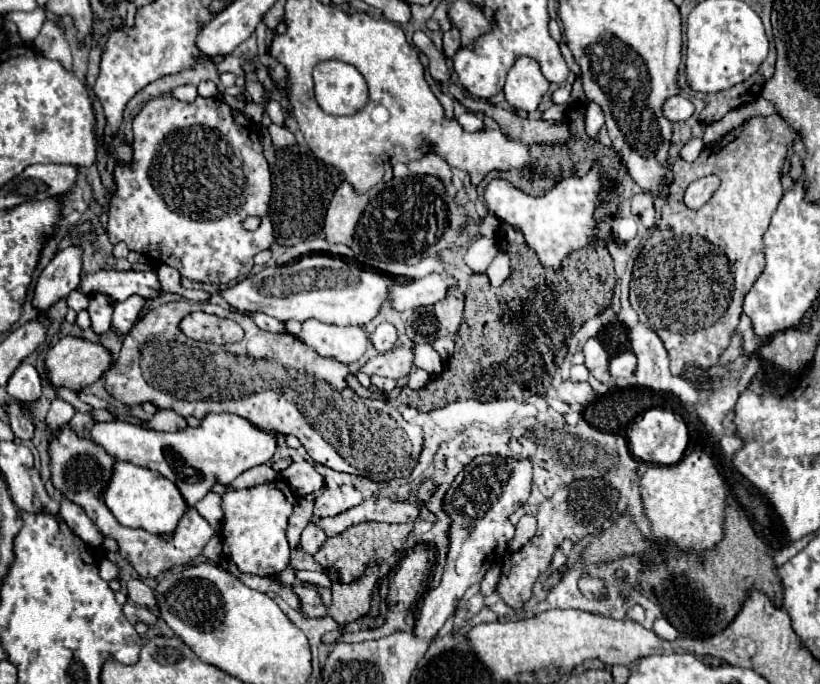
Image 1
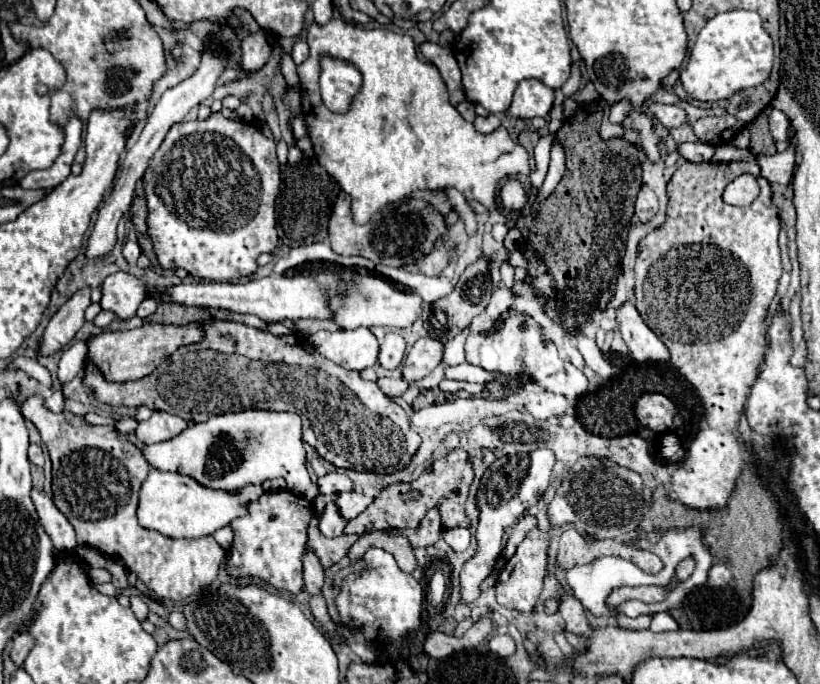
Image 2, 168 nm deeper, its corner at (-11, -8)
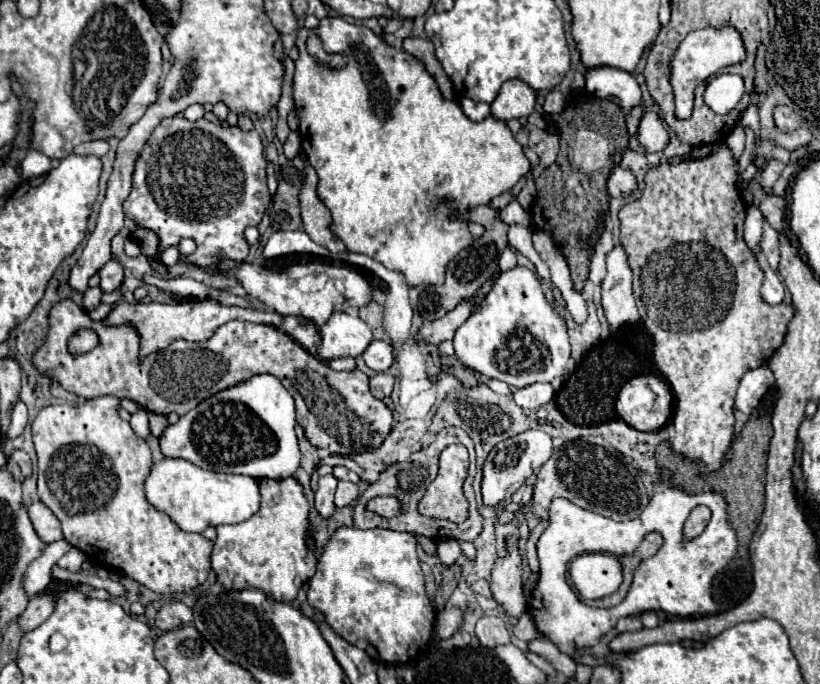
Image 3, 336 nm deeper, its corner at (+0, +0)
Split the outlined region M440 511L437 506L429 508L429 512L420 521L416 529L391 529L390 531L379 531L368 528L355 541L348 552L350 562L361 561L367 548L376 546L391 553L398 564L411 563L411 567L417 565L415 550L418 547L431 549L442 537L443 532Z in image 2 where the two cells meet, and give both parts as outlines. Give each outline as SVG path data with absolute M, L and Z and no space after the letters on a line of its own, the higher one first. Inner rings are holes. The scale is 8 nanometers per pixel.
M437 506L429 508L429 512L420 521L420 526L416 529L391 529L393 534L403 535L411 542L414 550L421 548L431 549L442 537L443 532L440 511Z
M372 528L365 530L359 539L355 541L355 544L350 547L348 552L350 562L361 561L367 548L371 546L388 551L401 566L405 566L404 563L411 563L411 567L417 565L415 550L412 548L411 542L407 540L407 537L393 534L390 531L379 531Z

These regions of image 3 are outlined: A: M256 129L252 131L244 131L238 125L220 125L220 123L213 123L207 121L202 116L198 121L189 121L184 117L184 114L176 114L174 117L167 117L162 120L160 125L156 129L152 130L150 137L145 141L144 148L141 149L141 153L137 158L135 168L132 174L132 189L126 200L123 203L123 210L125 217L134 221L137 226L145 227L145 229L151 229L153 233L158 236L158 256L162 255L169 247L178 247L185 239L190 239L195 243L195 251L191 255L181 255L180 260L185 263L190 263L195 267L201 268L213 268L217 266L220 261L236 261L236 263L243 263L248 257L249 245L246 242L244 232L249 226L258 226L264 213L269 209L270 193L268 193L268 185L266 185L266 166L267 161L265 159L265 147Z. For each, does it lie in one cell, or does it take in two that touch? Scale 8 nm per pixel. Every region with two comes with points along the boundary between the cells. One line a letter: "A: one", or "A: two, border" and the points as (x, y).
A: one

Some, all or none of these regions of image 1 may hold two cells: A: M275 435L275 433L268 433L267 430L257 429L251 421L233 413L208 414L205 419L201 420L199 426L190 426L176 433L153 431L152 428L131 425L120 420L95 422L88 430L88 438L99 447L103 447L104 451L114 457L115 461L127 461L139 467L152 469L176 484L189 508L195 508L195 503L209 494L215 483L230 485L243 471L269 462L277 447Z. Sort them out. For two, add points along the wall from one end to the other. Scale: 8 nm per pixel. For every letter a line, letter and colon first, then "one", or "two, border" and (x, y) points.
A: one

